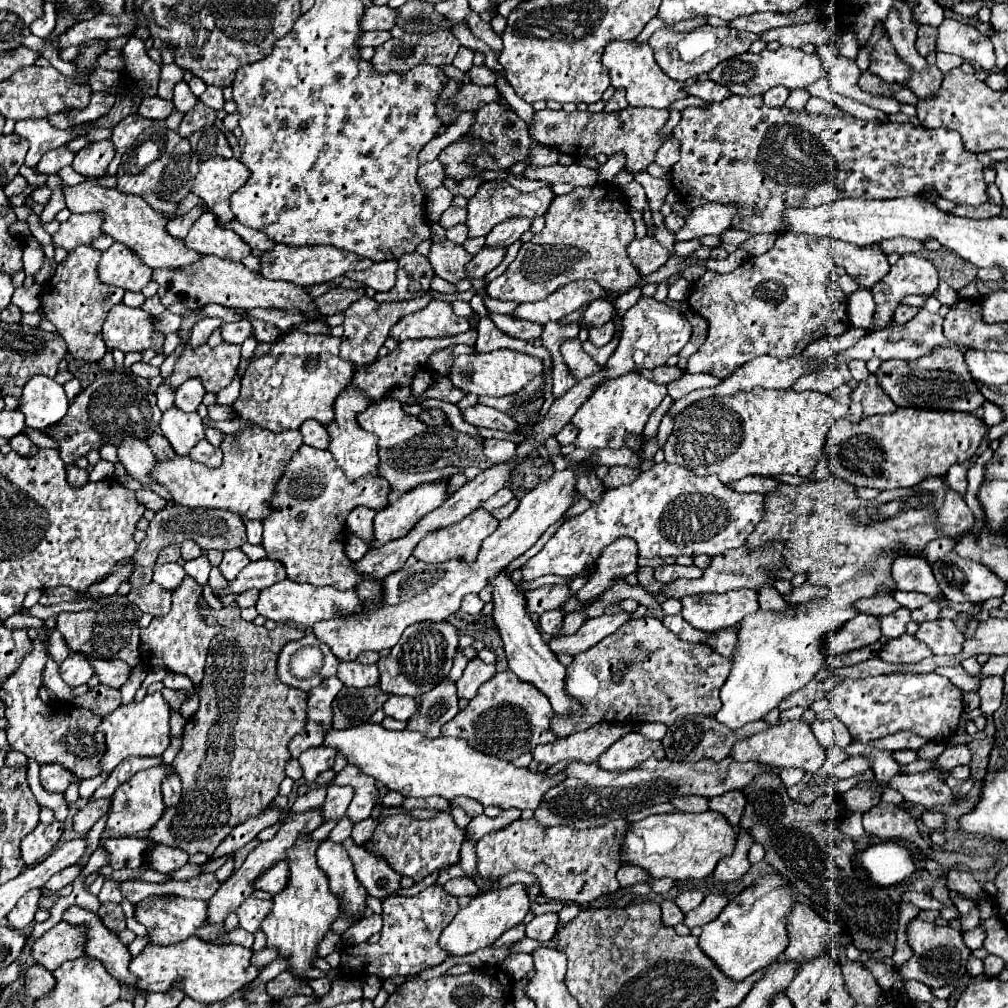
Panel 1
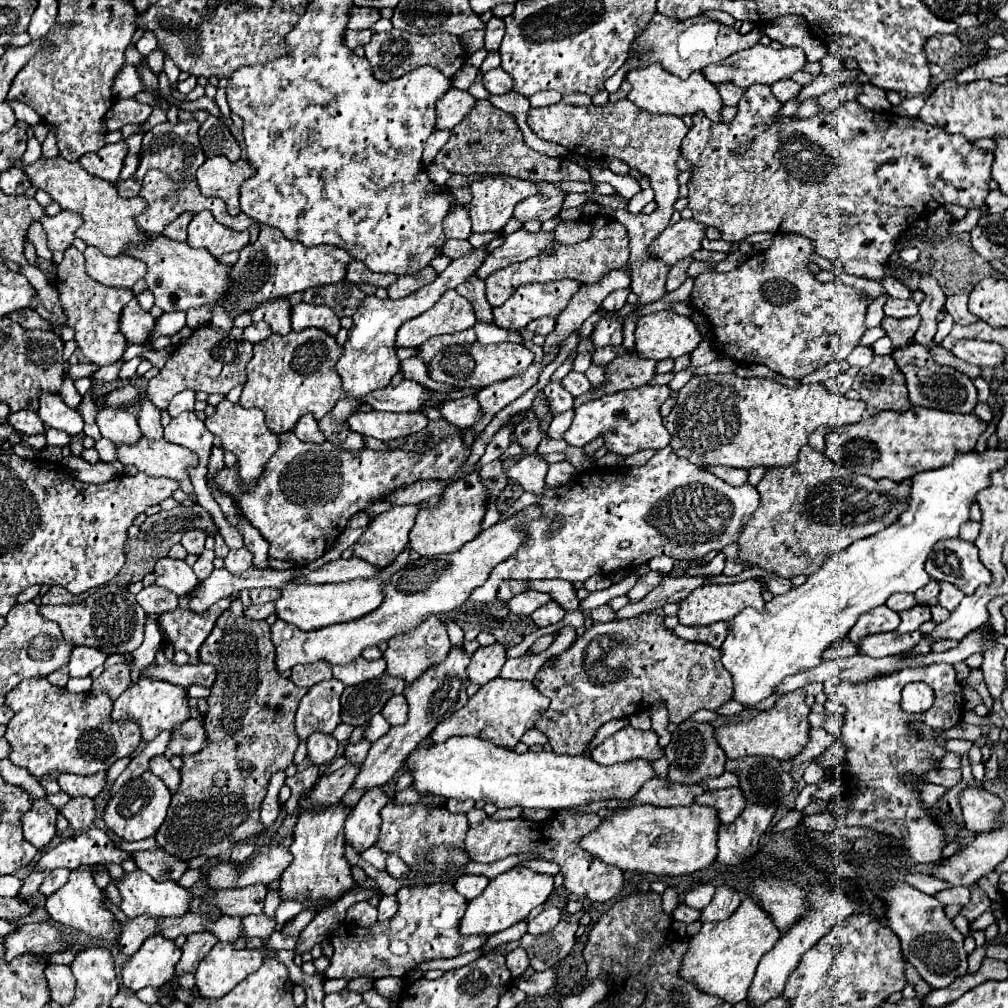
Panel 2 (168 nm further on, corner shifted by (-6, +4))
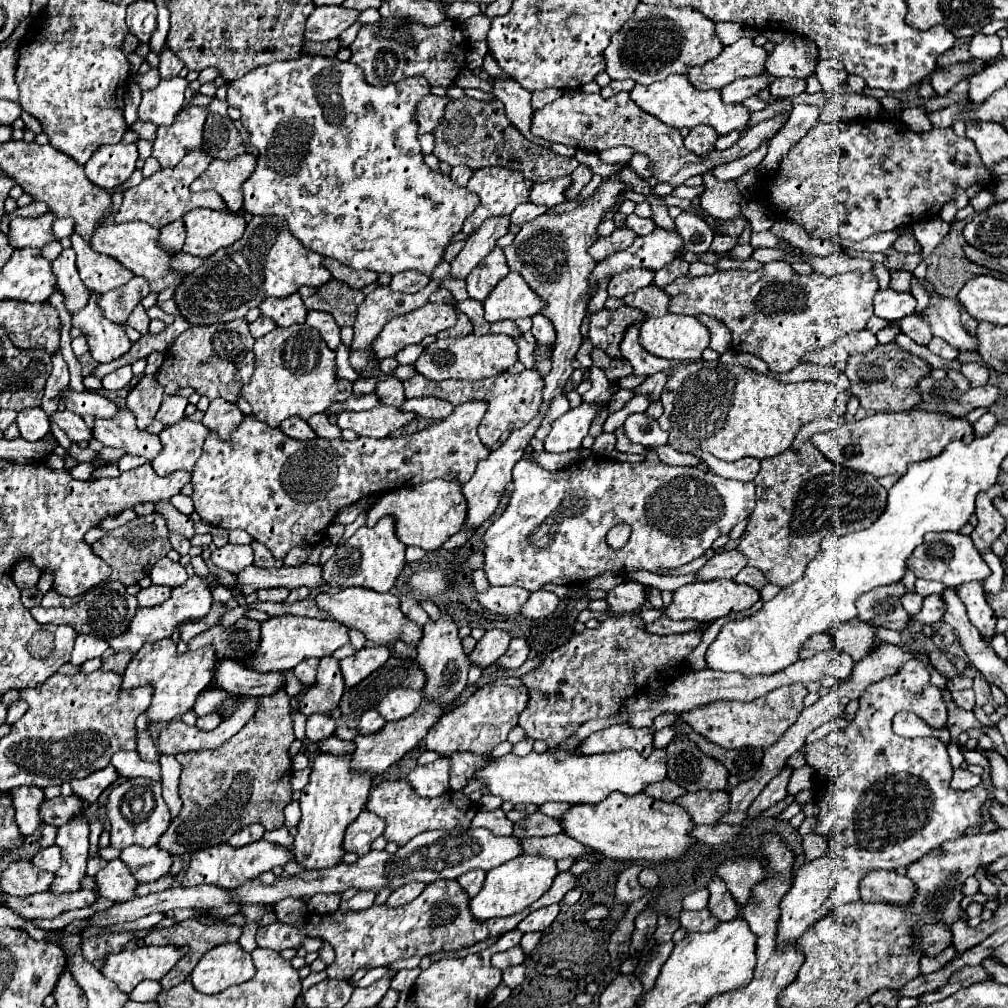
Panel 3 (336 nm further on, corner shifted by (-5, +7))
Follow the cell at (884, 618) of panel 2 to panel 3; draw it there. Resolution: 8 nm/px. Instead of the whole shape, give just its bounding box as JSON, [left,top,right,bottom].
[856,583,908,631]

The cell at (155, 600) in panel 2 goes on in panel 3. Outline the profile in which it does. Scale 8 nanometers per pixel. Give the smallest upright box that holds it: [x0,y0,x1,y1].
[136,585,170,607]

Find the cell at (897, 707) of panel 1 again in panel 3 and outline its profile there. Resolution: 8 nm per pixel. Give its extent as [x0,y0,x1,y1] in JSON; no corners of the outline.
[776,659,990,951]

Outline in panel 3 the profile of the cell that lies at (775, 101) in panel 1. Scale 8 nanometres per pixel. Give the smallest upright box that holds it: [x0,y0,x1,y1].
[770,77,806,97]

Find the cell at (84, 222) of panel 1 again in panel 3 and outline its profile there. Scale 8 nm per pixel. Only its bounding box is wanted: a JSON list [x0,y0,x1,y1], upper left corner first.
[10,211,56,249]

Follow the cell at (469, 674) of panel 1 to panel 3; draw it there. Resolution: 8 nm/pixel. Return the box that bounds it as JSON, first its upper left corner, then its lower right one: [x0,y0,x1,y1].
[470,629,510,669]

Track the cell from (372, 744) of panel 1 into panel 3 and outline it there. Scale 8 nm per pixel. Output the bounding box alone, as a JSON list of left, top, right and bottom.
[470,749,666,805]

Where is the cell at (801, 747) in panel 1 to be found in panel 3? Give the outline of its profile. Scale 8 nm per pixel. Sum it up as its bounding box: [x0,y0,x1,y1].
[682,683,806,749]

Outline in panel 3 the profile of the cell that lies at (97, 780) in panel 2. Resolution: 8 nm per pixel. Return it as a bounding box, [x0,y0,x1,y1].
[70,765,118,803]

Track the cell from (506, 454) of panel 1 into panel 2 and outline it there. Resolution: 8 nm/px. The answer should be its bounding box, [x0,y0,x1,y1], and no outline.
[471,446,759,602]

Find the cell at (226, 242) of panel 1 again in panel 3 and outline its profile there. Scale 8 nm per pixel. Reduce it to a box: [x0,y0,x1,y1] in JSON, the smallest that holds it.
[182,209,246,257]

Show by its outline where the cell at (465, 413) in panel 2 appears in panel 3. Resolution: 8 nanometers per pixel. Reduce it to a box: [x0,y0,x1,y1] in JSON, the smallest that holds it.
[400,397,454,421]

